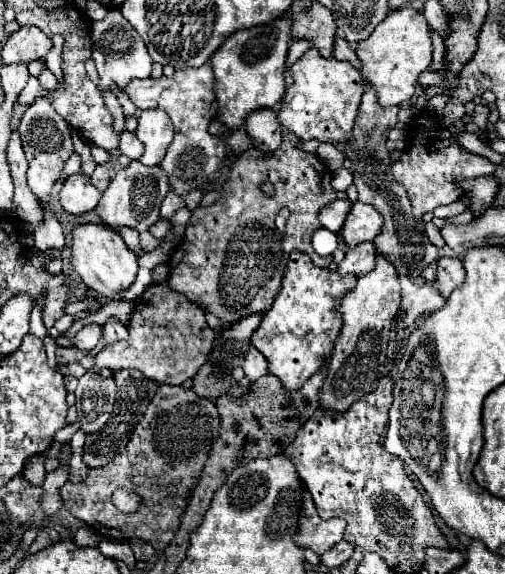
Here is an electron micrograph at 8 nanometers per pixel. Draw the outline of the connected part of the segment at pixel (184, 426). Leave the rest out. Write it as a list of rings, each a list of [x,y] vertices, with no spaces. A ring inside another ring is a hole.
[[[160,385],[154,399],[148,405],[148,411],[144,413],[142,421],[136,425],[126,449],[116,455],[108,465],[90,469],[88,477],[80,483],[66,481],[64,487],[60,489],[60,495],[64,499],[64,509],[68,509],[74,517],[82,519],[88,523],[98,535],[108,537],[108,539],[130,539],[130,537],[140,537],[148,541],[155,549],[164,550],[178,529],[180,523],[180,513],[184,511],[188,503],[188,493],[192,487],[196,487],[200,471],[208,459],[212,441],[220,433],[220,417],[216,411],[216,405],[208,399],[198,397],[194,391],[186,391],[182,387],[172,387],[172,385]],[[122,487],[128,491],[134,491],[142,499],[142,507],[134,515],[122,515],[112,503],[112,493]]]

